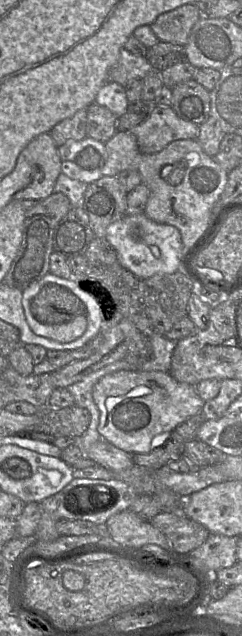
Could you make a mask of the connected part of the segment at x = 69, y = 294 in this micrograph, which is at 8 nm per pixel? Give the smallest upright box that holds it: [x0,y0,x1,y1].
[22,284,87,343]

